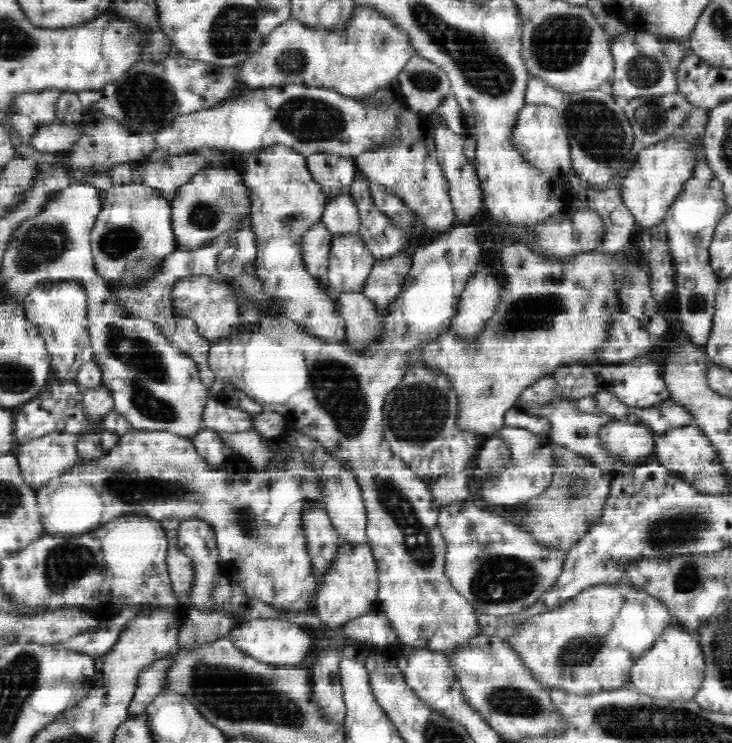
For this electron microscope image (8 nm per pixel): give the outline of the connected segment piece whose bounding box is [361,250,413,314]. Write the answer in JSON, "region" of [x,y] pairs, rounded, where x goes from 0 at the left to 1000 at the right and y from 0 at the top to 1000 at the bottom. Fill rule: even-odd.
{"region":[[[553,336],[530,349],[516,350],[510,359],[493,394],[514,410],[518,423],[527,423],[531,410],[551,392],[563,350],[563,341]]]}

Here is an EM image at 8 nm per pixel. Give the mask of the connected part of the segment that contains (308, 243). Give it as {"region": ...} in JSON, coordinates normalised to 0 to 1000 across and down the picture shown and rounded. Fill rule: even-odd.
{"region":[[[434,297],[415,312],[411,334],[414,355],[426,373],[445,382],[454,323],[458,315],[452,314],[443,300]]]}

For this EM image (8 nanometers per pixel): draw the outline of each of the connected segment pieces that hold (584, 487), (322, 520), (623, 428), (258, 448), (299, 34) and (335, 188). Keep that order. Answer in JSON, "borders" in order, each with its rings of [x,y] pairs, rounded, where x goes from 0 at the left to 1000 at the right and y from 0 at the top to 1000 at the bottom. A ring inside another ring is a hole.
{"borders":[[[[755,594],[754,611],[757,638],[753,653],[730,670],[732,678],[727,678],[727,684],[710,681],[716,686],[697,693],[710,712],[731,721],[731,727],[746,738],[776,740],[805,716],[806,701],[817,700],[822,694],[827,673],[833,662],[833,639],[799,615]]],[[[429,674],[417,680],[413,700],[430,775],[437,779],[448,770],[449,760],[459,754],[460,734],[466,727],[447,686]]],[[[854,565],[833,567],[818,581],[824,603],[844,614],[851,624],[872,626],[883,623],[895,606],[896,587],[888,576],[870,568],[869,573]]],[[[347,580],[329,583],[298,581],[303,595],[314,602],[314,606],[333,611],[336,619],[347,619],[350,634],[361,634],[366,623],[373,618],[372,608],[366,604],[357,584]]],[[[507,7],[486,11],[481,30],[467,43],[448,43],[448,38],[426,38],[410,27],[395,26],[377,36],[366,48],[352,70],[340,75],[327,90],[327,110],[342,120],[380,117],[388,113],[415,113],[455,118],[475,131],[496,131],[507,128],[518,118],[527,117],[541,105],[545,97],[567,74],[563,66],[561,50],[552,43],[533,23],[523,22]]],[[[434,205],[419,211],[419,225],[432,244],[441,249],[448,268],[475,257],[489,231],[484,213],[474,215],[459,206]]]]}

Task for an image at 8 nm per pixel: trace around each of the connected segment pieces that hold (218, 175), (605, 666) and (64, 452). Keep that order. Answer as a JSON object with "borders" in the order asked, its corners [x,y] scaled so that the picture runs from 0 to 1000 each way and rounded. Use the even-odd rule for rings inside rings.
{"borders":[[[[313,222],[303,227],[283,223],[262,237],[262,242],[245,250],[232,271],[235,310],[240,316],[243,335],[262,339],[292,324],[295,318],[328,307],[335,288],[343,285],[344,271],[339,261],[331,236]]],[[[852,783],[802,791],[762,818],[719,833],[690,863],[727,899],[725,904],[732,904],[731,914],[743,926],[753,929],[764,922],[776,933],[825,931],[859,923],[859,902],[869,888],[891,872],[910,844],[919,841],[915,820],[904,808],[896,808],[883,793]]],[[[71,581],[22,602],[19,612],[33,649],[52,661],[67,646],[105,627],[111,622],[104,606],[107,590],[96,581]]]]}

